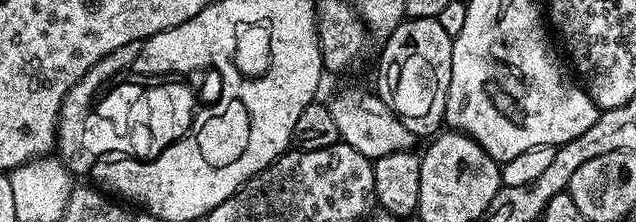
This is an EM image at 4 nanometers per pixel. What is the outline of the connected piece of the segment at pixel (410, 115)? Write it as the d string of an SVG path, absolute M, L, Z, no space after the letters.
M406 18L384 40L386 46L378 58L378 87L376 93L388 108L416 136L434 136L443 129L448 100L448 84L452 80L452 48L454 40L440 28L437 18Z

